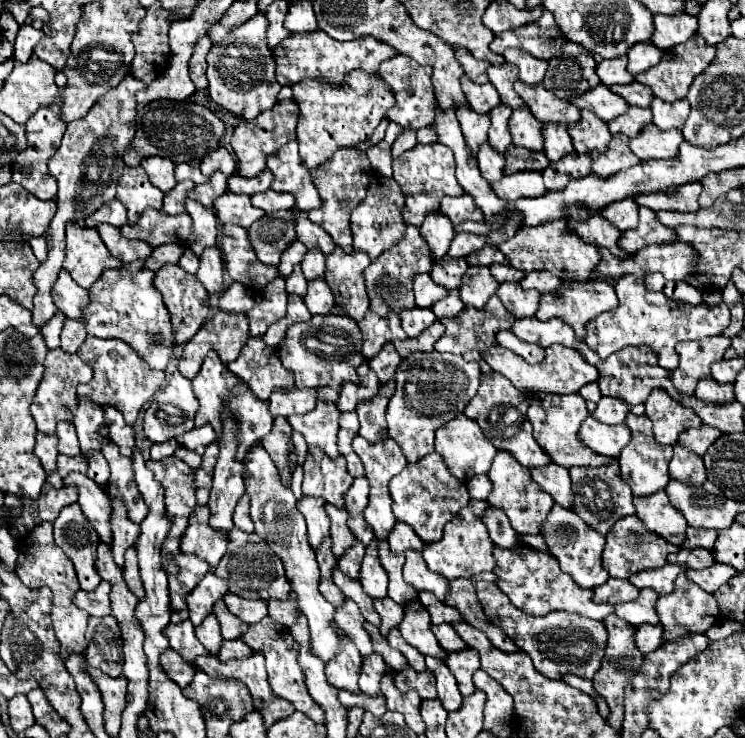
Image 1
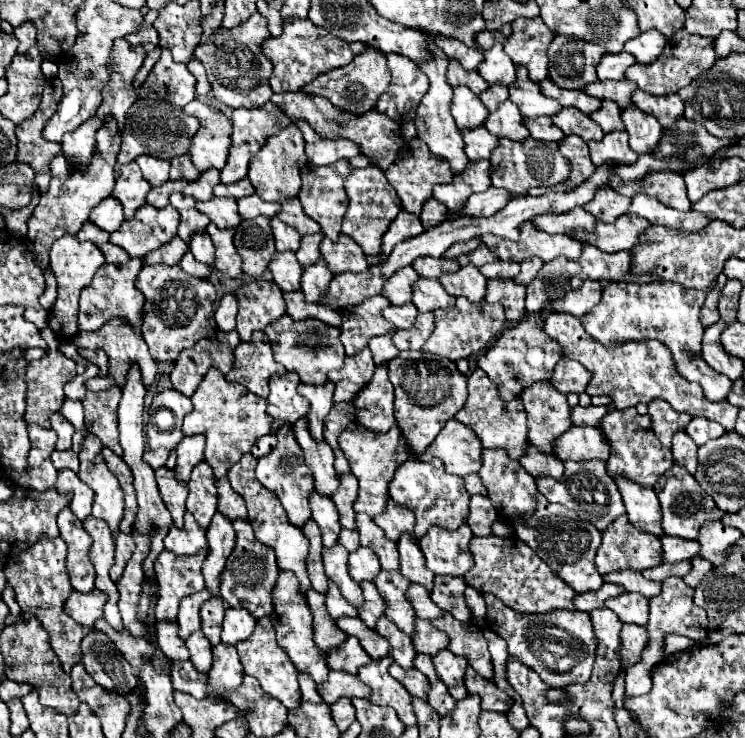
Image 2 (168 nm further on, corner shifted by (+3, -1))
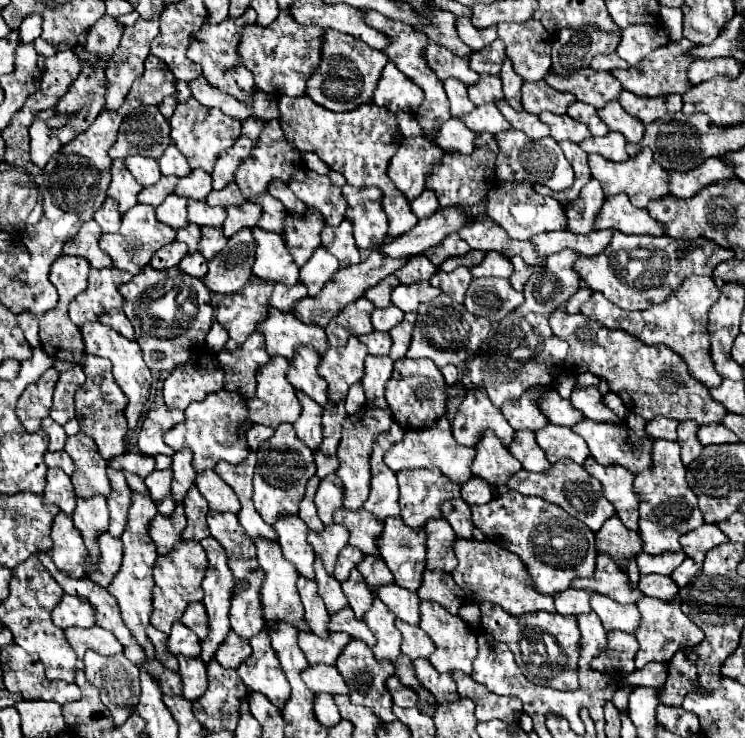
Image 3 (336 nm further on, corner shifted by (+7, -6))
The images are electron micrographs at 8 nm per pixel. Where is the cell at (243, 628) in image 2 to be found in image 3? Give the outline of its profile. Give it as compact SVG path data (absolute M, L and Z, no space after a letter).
M234 631L228 633L226 641L220 645L220 649L216 651L216 661L222 665L222 667L228 667L228 669L238 669L240 663L244 663L250 655L250 645L248 641L240 639Z

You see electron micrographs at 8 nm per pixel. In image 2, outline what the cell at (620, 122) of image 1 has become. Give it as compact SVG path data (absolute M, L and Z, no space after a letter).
M604 100L602 108L596 114L590 114L590 118L604 130L604 132L614 132L614 130L624 130L624 122L620 118L622 108L616 106L612 100Z

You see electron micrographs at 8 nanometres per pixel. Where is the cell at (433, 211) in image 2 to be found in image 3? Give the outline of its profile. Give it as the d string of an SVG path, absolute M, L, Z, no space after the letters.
M424 189L422 195L416 197L416 199L410 203L410 207L412 207L412 213L414 213L418 219L424 219L424 217L430 217L432 213L436 213L436 209L438 209L440 205L436 203L436 195L432 195L432 191Z

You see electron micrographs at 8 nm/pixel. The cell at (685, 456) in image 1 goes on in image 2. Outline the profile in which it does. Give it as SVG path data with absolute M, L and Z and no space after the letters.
M678 432L672 438L672 454L674 454L674 462L684 466L690 474L696 472L698 468L698 460L696 460L696 450L698 446L688 438L686 432Z

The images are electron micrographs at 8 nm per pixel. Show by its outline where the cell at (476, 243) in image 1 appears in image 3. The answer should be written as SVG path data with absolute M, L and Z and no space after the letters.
M452 233L452 235L446 235L438 245L430 247L424 255L426 255L436 267L440 267L444 259L464 255L468 249L470 249L468 243L464 243L464 241L458 237L458 233Z

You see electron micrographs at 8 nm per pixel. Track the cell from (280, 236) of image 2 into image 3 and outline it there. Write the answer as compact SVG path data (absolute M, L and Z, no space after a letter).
M264 193L264 195L256 195L256 199L250 199L252 203L256 201L256 205L262 207L262 217L260 217L260 227L264 227L266 231L272 233L280 233L282 235L282 223L284 223L284 205L278 199L272 199L272 195Z

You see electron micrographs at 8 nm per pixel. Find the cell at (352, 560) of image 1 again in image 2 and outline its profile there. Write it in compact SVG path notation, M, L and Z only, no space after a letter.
M342 530L340 532L340 540L338 540L348 552L352 552L352 550L356 550L356 548L360 548L360 540L358 540L358 534L356 534L356 530Z

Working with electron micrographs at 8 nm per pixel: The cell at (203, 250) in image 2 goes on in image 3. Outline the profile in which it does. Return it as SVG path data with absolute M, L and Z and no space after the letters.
M190 223L188 227L178 229L176 231L176 241L184 241L188 245L188 251L196 251L198 243L200 243L200 227Z

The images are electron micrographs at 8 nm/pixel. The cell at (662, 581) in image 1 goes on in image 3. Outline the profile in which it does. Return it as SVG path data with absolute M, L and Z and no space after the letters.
M600 553L596 557L594 575L588 579L574 579L572 587L602 593L622 605L638 603L644 597L636 587L632 587L628 583L628 577L616 567L616 563L612 563L612 559L608 559L608 555L600 555Z

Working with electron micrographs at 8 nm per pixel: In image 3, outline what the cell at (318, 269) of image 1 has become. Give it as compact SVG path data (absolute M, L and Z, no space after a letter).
M306 209L304 219L292 219L292 215L286 213L284 239L298 267L302 267L312 257L312 253L320 247L322 227L324 227L324 217L320 217L318 211Z

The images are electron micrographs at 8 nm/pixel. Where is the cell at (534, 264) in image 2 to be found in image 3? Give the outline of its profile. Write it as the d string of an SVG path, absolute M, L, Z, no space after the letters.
M520 255L510 257L510 263L512 263L512 267L514 267L514 273L510 275L510 283L512 283L512 287L514 287L516 291L522 291L522 287L524 287L526 281L528 281L528 277L534 273L534 267L526 265Z

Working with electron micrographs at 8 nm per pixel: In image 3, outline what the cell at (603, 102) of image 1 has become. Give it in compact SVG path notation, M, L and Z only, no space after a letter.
M544 79L522 85L522 107L524 107L524 111L534 113L534 115L538 115L542 111L550 111L554 115L564 115L568 105L574 101L576 101L574 95L548 87L548 83Z

